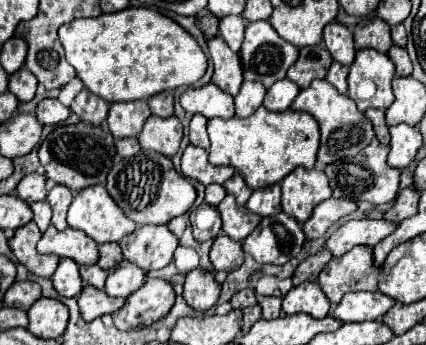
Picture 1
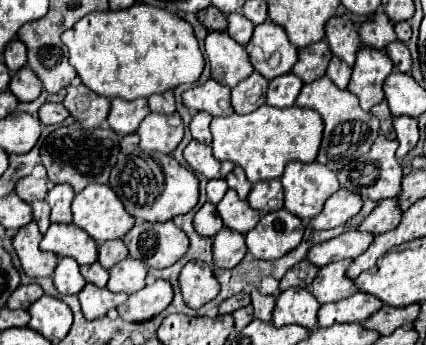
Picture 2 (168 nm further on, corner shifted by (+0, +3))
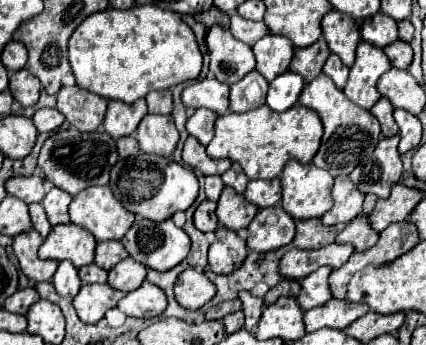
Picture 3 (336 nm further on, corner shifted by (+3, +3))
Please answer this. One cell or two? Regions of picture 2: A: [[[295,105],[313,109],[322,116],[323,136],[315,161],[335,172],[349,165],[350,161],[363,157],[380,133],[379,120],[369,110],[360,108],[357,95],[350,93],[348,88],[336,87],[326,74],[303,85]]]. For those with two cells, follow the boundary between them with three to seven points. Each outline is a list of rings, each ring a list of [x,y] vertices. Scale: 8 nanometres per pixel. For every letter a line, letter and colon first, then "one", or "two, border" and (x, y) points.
A: one

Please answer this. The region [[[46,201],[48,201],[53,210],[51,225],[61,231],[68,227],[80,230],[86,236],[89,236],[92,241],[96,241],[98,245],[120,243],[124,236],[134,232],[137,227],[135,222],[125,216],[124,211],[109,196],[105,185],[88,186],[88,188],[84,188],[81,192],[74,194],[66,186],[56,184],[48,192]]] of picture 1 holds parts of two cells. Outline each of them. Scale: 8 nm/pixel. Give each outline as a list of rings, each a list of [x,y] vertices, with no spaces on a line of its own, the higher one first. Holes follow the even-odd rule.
[[[58,184],[47,194],[46,201],[48,201],[53,210],[51,225],[55,226],[58,230],[62,231],[69,227],[67,212],[70,204],[73,202],[73,195],[74,193],[69,188]]]
[[[105,185],[88,186],[81,192],[73,195],[73,202],[67,212],[67,223],[69,227],[84,232],[92,241],[98,245],[105,243],[120,243],[124,236],[134,232],[137,227],[134,221],[125,216],[124,211],[119,208],[113,198],[109,196]]]

